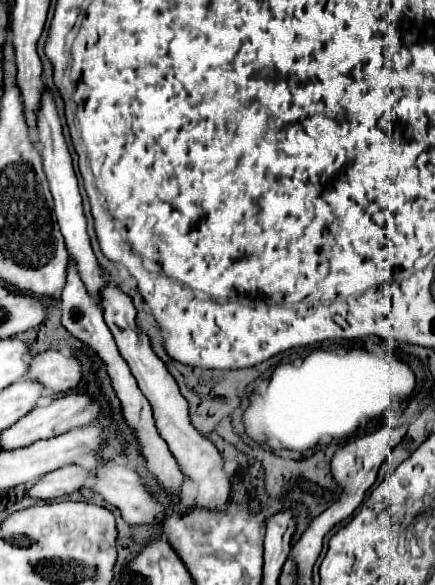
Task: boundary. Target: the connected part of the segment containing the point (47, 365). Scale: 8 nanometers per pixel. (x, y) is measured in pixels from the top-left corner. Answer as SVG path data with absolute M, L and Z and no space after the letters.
M47 350L33 356L27 380L41 382L49 394L59 394L79 384L81 364L73 356L63 356L57 350Z

